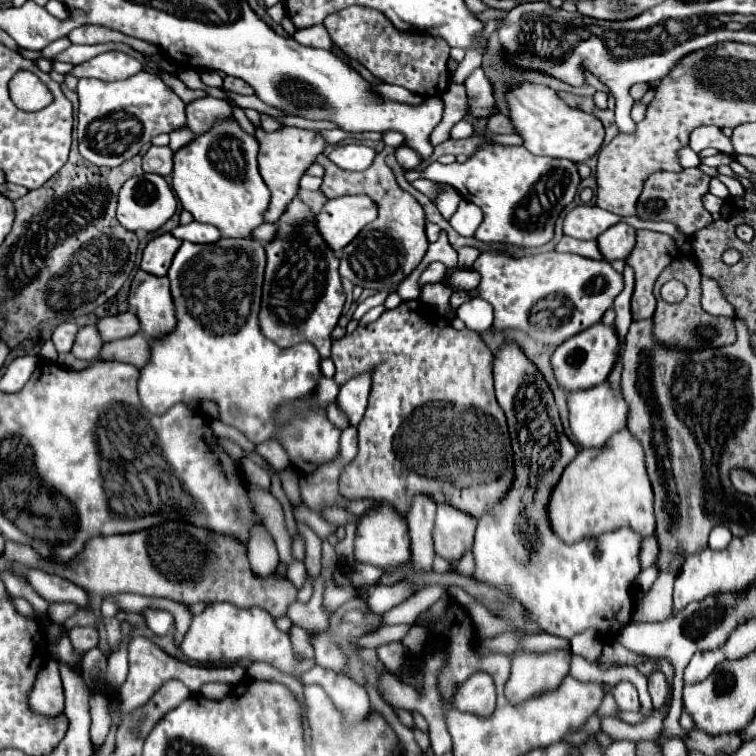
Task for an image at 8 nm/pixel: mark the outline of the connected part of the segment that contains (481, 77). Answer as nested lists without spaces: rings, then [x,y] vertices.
[[[481,68],[475,70],[465,80],[465,88],[467,88],[467,98],[469,98],[469,114],[489,116],[495,112],[493,90],[491,90],[491,84]]]

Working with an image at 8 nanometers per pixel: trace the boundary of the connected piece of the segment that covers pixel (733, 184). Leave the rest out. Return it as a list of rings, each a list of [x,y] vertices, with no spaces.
[[[717,176],[727,188],[729,188],[729,196],[731,198],[741,198],[741,196],[745,196],[745,188],[741,186],[741,182],[737,182],[737,180],[733,180],[733,178],[727,178],[727,176]]]

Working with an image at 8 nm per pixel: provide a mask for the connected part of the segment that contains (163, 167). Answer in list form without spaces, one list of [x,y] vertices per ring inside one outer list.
[[[151,146],[143,156],[143,170],[169,176],[173,170],[173,150],[169,146]]]

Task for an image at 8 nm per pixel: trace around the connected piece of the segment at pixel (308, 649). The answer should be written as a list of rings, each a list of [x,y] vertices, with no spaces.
[[[293,625],[290,631],[290,638],[294,652],[306,658],[314,657],[312,644],[308,641],[308,633]]]

